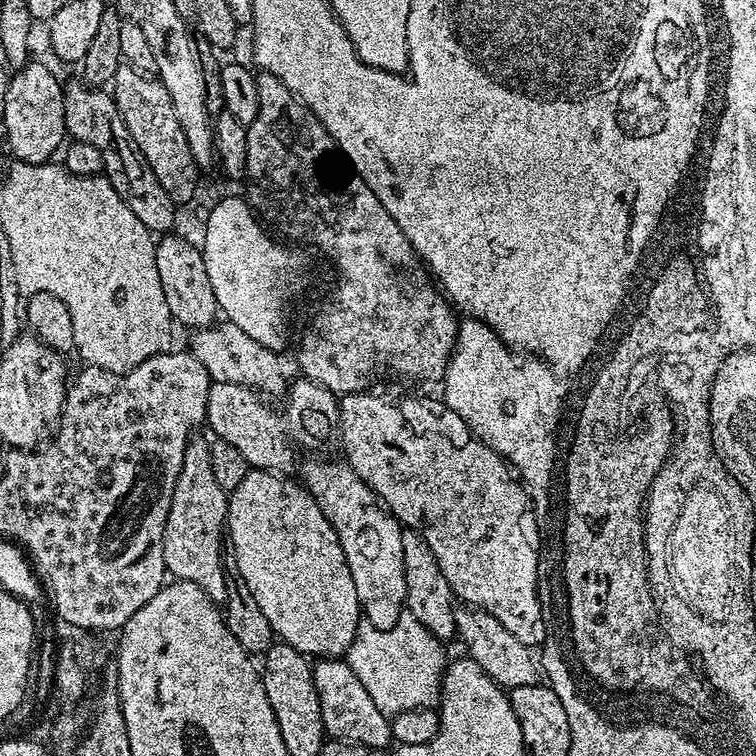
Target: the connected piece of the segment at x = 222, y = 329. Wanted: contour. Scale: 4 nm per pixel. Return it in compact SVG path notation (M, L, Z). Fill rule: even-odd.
M217 322L210 328L197 328L191 333L192 345L190 351L194 358L198 358L198 362L202 362L202 366L206 366L206 374L214 382L234 382L241 384L247 388L254 388L257 392L265 397L271 396L283 397L289 391L290 379L288 380L288 372L284 369L284 356L281 353L270 350L266 346L262 346L258 342L254 342L254 338L250 338L250 334L238 330L238 326L227 322Z

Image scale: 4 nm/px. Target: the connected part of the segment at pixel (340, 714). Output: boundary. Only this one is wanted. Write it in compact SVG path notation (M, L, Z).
M317 659L312 673L314 674L314 686L318 690L318 698L322 706L324 731L331 739L362 744L371 750L384 747L387 749L393 743L389 717L382 710L378 710L378 706L374 706L370 694L366 694L366 686L358 682L358 674L350 670L347 659Z

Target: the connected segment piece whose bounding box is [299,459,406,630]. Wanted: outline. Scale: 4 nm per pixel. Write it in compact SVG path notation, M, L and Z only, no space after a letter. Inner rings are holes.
M308 460L300 468L299 479L308 493L318 502L322 514L334 526L338 542L342 542L342 554L346 554L346 566L350 566L350 578L354 578L354 590L358 590L358 602L363 619L378 630L390 630L398 626L398 618L406 610L406 578L402 562L402 525L383 504L376 491L359 476L347 462L336 460Z

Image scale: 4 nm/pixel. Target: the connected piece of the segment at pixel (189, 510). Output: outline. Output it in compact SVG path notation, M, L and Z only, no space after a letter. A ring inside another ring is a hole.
M189 439L166 518L162 554L169 577L194 582L194 586L209 596L213 604L220 606L226 598L224 564L220 560L220 536L222 540L226 532L229 493L224 492L214 479L214 466L210 466L211 449L207 439Z

